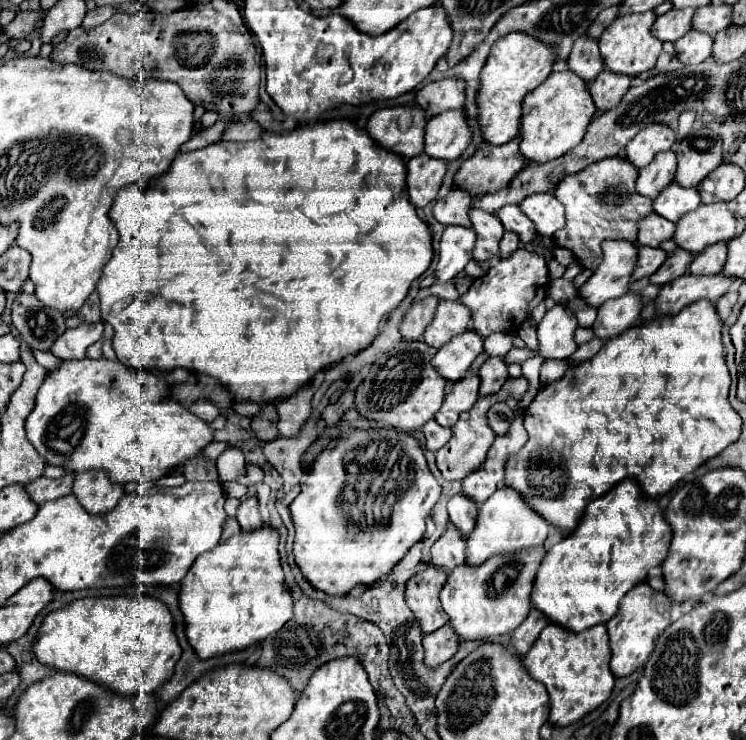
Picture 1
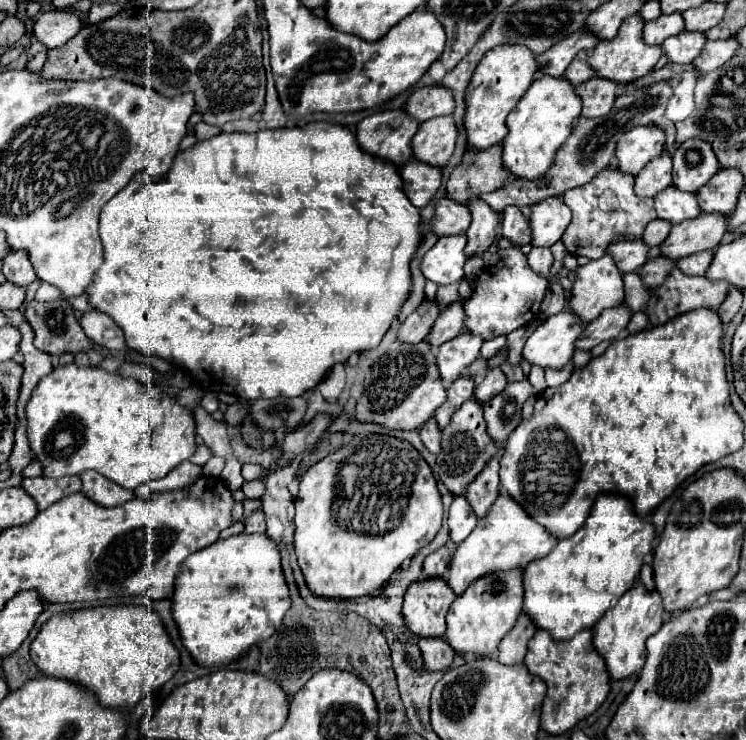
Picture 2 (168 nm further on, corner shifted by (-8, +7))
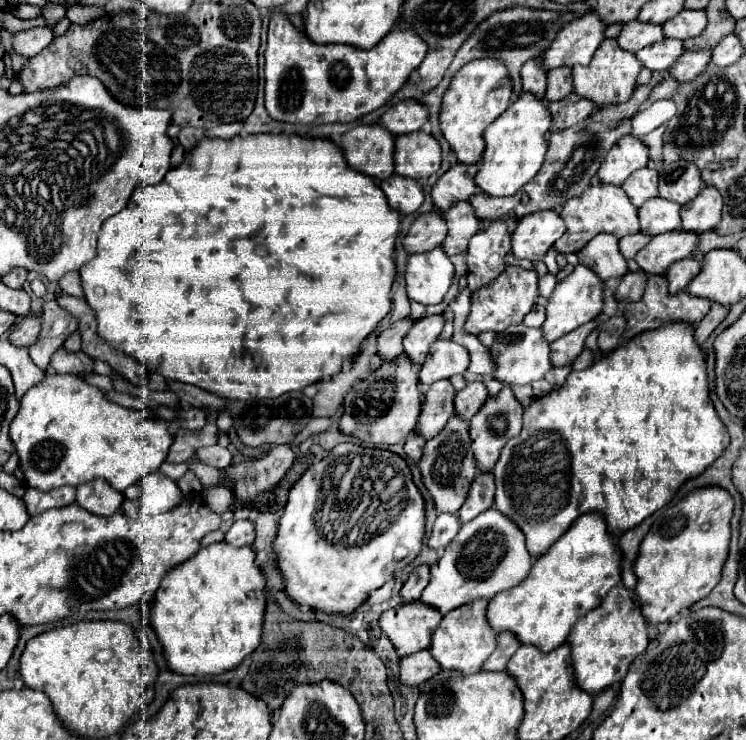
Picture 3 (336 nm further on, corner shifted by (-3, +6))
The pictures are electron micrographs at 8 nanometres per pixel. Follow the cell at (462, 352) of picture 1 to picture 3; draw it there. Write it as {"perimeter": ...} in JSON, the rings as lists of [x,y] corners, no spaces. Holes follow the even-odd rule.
{"perimeter":[[[436,339],[420,369],[420,383],[432,385],[440,379],[450,379],[456,373],[464,373],[470,363],[470,353],[452,339]]]}

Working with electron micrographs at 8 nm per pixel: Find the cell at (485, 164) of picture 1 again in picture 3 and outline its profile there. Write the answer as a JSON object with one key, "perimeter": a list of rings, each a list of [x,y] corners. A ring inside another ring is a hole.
{"perimeter":[[[458,163],[450,167],[432,187],[432,199],[436,209],[448,211],[448,207],[456,205],[458,201],[468,201],[474,193],[480,193],[480,187],[472,183],[476,171],[478,171],[476,163],[474,165]]]}

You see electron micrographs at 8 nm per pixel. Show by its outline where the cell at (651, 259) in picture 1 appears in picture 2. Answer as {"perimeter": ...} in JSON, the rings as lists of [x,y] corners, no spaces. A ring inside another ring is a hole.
{"perimeter":[[[617,238],[607,246],[605,254],[609,254],[615,260],[621,272],[637,272],[647,260],[647,250],[649,246],[645,246],[639,240]]]}

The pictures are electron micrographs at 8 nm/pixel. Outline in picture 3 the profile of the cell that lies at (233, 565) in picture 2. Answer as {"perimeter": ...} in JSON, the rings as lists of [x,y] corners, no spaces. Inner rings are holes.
{"perimeter":[[[226,541],[202,547],[192,559],[180,563],[164,575],[160,589],[156,591],[154,607],[150,611],[150,623],[164,645],[164,655],[174,673],[182,675],[216,675],[238,667],[248,657],[256,643],[260,643],[260,627],[264,627],[266,611],[266,577],[256,565],[256,553],[252,547],[232,547]]]}

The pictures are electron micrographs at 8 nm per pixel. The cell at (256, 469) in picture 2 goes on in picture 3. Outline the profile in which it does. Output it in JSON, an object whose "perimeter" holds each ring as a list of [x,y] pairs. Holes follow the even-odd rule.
{"perimeter":[[[292,445],[272,447],[262,459],[234,463],[224,469],[228,485],[236,495],[234,507],[252,501],[258,493],[272,489],[292,467],[296,453]]]}

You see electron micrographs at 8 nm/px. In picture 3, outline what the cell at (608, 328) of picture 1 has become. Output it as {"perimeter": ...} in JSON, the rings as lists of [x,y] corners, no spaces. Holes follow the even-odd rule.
{"perimeter":[[[594,319],[590,323],[584,323],[584,327],[578,327],[576,331],[556,339],[550,343],[552,347],[552,363],[554,367],[562,367],[562,365],[570,365],[584,349],[584,341],[586,337],[598,327],[600,323]]]}

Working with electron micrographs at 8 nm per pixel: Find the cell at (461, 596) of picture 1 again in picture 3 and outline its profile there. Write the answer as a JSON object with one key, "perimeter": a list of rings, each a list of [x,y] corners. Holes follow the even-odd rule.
{"perimeter":[[[476,599],[476,603],[466,603],[464,607],[456,607],[456,611],[450,611],[442,617],[442,623],[432,635],[430,653],[432,657],[444,667],[444,669],[458,669],[464,675],[474,675],[482,669],[488,655],[492,655],[492,649],[496,649],[496,631],[488,627],[488,599]]]}

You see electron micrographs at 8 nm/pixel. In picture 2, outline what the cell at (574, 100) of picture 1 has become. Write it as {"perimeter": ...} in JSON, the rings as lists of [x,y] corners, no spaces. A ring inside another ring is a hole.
{"perimeter":[[[543,76],[535,80],[525,96],[507,116],[507,136],[503,138],[503,166],[509,174],[521,180],[541,178],[553,164],[555,152],[571,134],[571,122],[581,114],[581,98],[565,78]]]}

